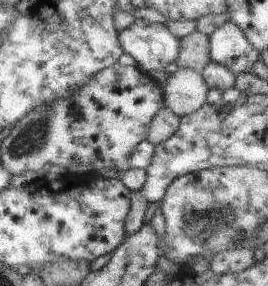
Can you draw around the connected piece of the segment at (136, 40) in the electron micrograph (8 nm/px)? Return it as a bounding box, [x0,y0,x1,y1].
[118,19,180,72]

